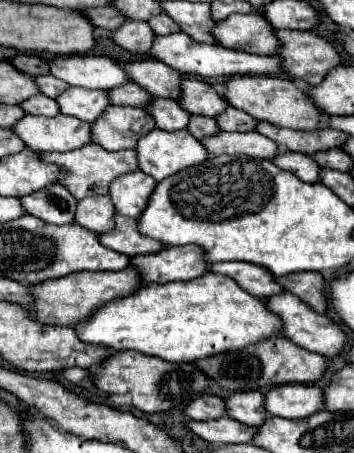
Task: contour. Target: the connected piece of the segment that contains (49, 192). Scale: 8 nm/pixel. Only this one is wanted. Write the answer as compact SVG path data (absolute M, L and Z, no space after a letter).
M55 184L39 192L27 194L21 198L21 204L29 214L49 222L49 224L71 224L75 222L77 198L65 190L65 186Z

